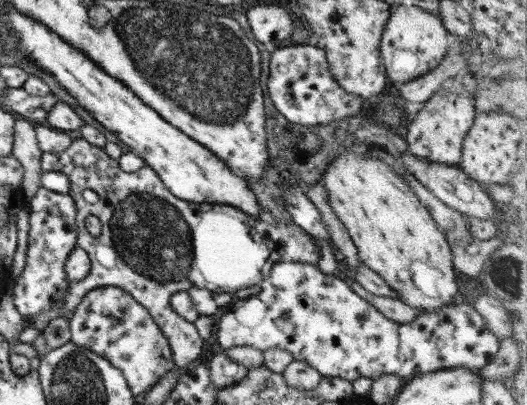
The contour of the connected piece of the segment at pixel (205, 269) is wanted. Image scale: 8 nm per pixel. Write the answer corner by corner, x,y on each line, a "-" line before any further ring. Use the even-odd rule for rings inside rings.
74,140
68,148
58,153
42,152
40,157
40,174
44,172
62,173
69,182
69,196
76,207
75,223
77,228
75,246
85,250
89,258
88,274
79,281
70,281
64,298
57,307
39,312
33,317
23,317
24,327
35,328
40,332
52,320
63,316
65,312
74,312
80,299
98,287
118,287
127,292
138,304
141,304
158,325
160,332
167,338
174,367
188,367
188,364
200,354
203,340
198,337
193,323
177,318
169,306
169,298
175,292
187,291
189,288
203,288
216,293
231,293
258,285
268,276
274,261
302,260
316,265
320,252
310,242
311,236
292,223
280,224
261,209
261,216
254,219
238,208
226,204
196,204
179,200
165,188
156,173
148,166
140,167
136,172
124,172
117,160
110,158
102,148
89,144
86,140
-
82,190
92,190
98,197
96,204
88,204
82,198
-
95,216
100,221
100,233
92,236
84,227
84,220
-
268,240
276,244
276,252
268,250

